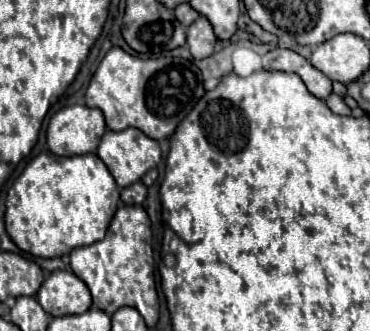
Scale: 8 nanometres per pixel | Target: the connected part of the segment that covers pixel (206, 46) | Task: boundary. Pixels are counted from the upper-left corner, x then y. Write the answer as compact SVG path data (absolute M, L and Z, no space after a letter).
M199 16L189 28L187 28L187 46L189 46L189 52L195 60L203 60L207 56L213 54L213 48L215 48L215 34L213 34L213 28L209 24L207 18Z

